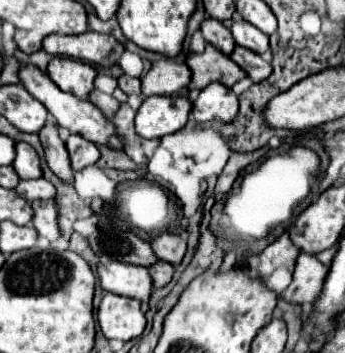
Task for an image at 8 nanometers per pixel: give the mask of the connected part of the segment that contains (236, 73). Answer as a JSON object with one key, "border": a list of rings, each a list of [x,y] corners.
{"border":[[[209,43],[205,45],[203,53],[191,51],[185,63],[191,69],[189,89],[205,89],[213,81],[219,81],[225,87],[233,87],[235,81],[245,77],[245,71],[239,69],[237,63],[233,63],[225,53]]]}

